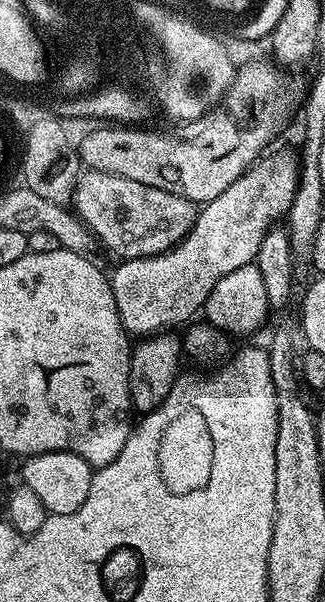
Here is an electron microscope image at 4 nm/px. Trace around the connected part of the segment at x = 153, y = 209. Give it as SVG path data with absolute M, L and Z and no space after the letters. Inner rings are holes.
M87 169L80 174L75 186L73 210L102 246L104 243L113 254L119 255L120 260L125 260L163 255L170 247L177 246L195 224L197 204L185 201L185 197L177 197L177 193L165 193L165 189L153 189L153 185L129 181L129 177Z

